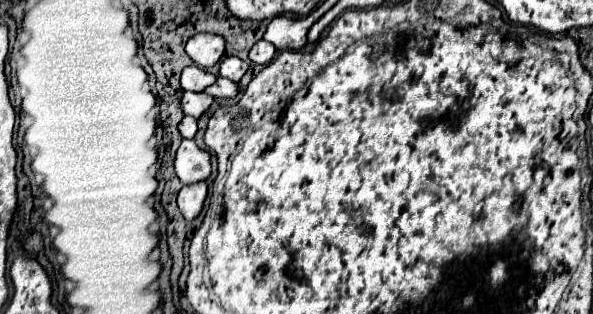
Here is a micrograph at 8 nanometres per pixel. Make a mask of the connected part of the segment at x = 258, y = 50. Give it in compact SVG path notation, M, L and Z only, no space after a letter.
M259 40L259 42L249 50L249 60L255 62L255 64L261 64L261 66L269 64L269 62L273 60L273 56L275 56L275 46L269 44L267 40Z

